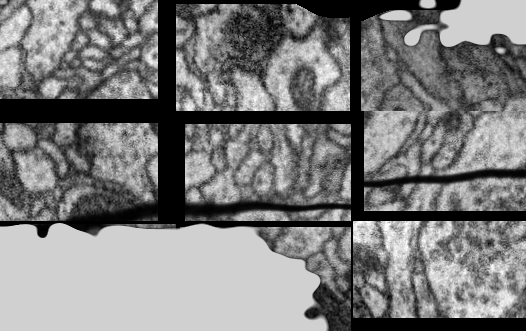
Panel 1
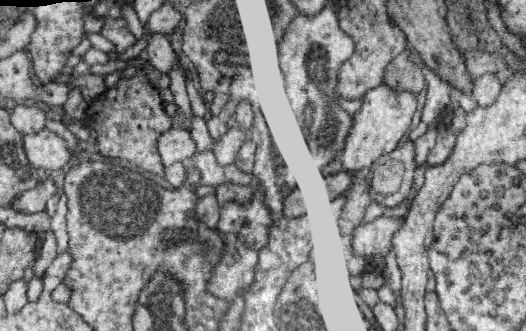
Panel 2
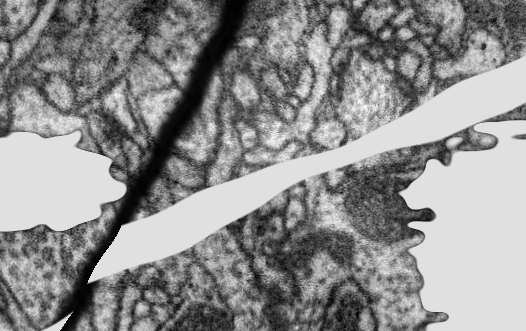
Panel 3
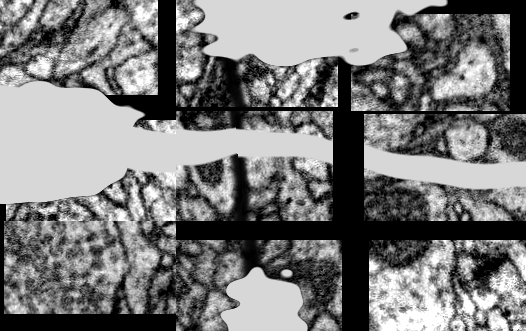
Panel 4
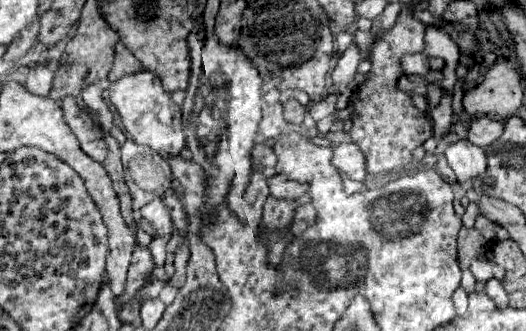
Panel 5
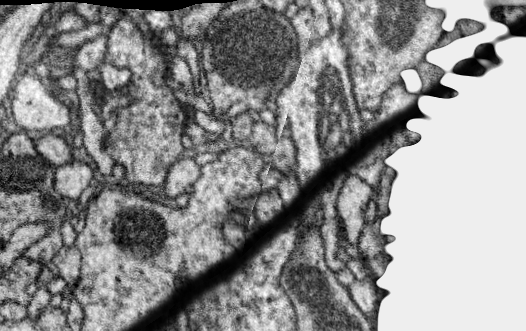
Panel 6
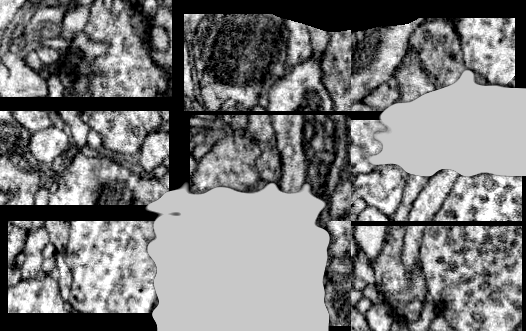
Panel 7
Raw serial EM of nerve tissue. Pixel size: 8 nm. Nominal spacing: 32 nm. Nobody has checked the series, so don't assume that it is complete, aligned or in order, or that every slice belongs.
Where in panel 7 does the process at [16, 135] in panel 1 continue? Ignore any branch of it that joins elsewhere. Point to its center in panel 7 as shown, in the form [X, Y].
[28, 115]

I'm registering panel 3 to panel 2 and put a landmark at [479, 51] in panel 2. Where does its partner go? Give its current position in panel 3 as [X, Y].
[61, 48]

